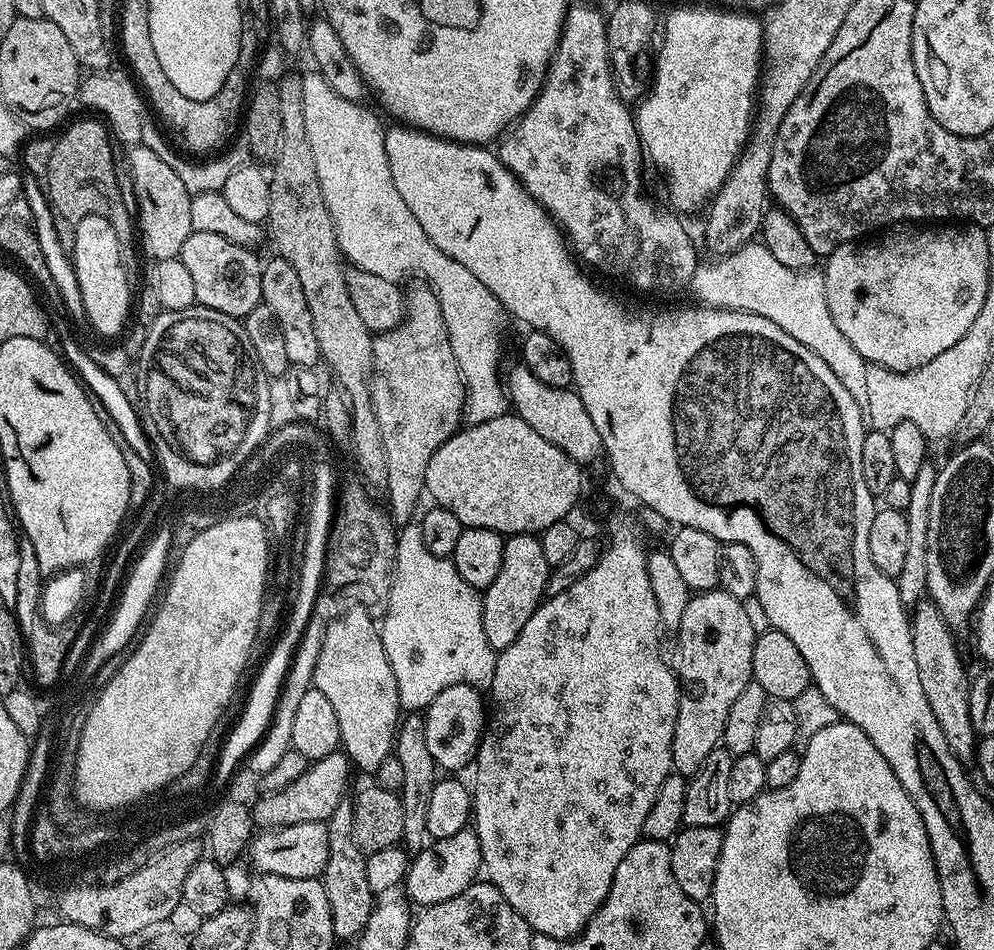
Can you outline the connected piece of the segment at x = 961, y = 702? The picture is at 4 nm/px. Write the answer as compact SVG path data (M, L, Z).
M924 598L911 609L912 641L914 642L914 662L918 666L918 679L922 681L922 690L926 693L926 702L930 702L930 710L934 710L934 719L942 726L942 735L946 738L946 746L962 761L968 762L976 755L978 737L970 722L970 672L964 669L960 661L960 652L956 649L957 633L942 618L942 610L931 600Z

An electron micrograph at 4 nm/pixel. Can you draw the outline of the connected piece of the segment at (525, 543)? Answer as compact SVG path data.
M512 534L505 539L502 570L498 570L498 578L482 592L482 630L486 630L486 642L490 642L492 648L499 650L510 646L510 642L522 634L522 626L530 622L545 599L549 571L546 554L542 554L542 546L535 535Z

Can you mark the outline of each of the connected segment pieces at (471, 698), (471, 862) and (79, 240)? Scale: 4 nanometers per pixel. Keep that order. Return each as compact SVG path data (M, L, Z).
M458 683L442 690L425 711L426 742L431 757L443 771L469 767L476 757L486 727L486 702L480 695L481 691L472 684Z
M471 827L463 828L454 838L446 838L429 843L421 852L415 853L406 877L407 899L413 905L427 906L446 902L454 894L462 894L481 875L480 843Z
M90 214L75 221L75 245L71 257L73 270L77 274L78 287L85 307L87 323L104 336L119 337L125 331L130 311L134 306L134 290L128 287L129 269L122 266L118 234L106 218Z

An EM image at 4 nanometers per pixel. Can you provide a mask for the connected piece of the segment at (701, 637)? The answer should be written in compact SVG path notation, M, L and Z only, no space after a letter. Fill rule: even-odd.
M720 587L688 597L688 605L686 611L682 613L682 622L678 629L680 701L678 702L678 722L674 726L672 743L672 772L675 775L685 778L695 776L698 770L702 770L702 762L706 762L710 750L721 747L730 706L734 706L734 698L738 698L738 694L742 694L742 690L746 690L746 686L753 680L752 659L757 634L750 626L749 616L746 615L743 604L744 601L726 594Z

